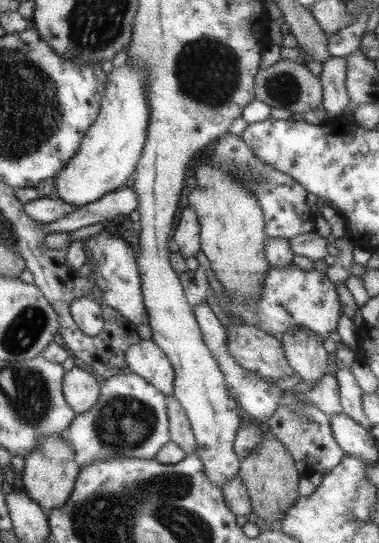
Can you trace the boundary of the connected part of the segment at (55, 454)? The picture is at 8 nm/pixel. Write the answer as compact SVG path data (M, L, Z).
M60 434L42 436L36 440L36 449L23 457L24 469L21 470L23 490L45 512L52 508L60 507L74 487L74 480L79 472L79 467L74 463L74 453L68 449L67 443Z

